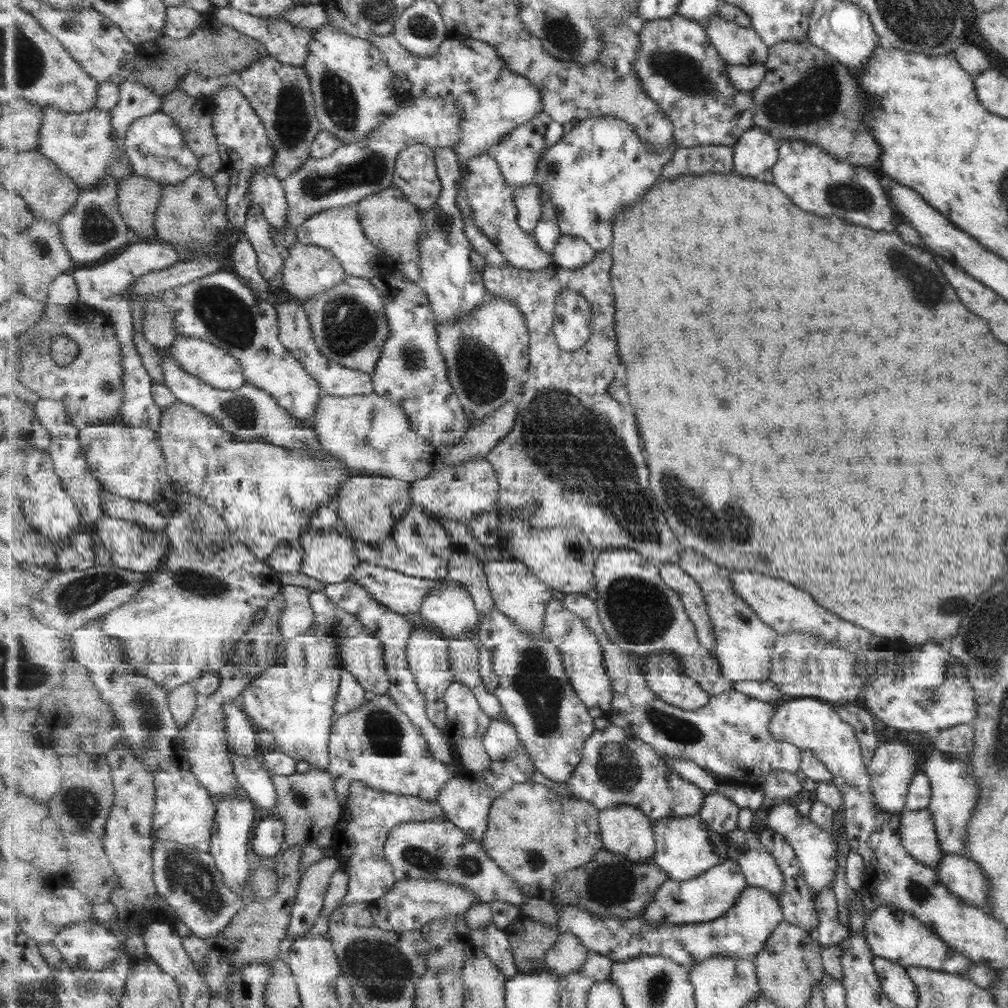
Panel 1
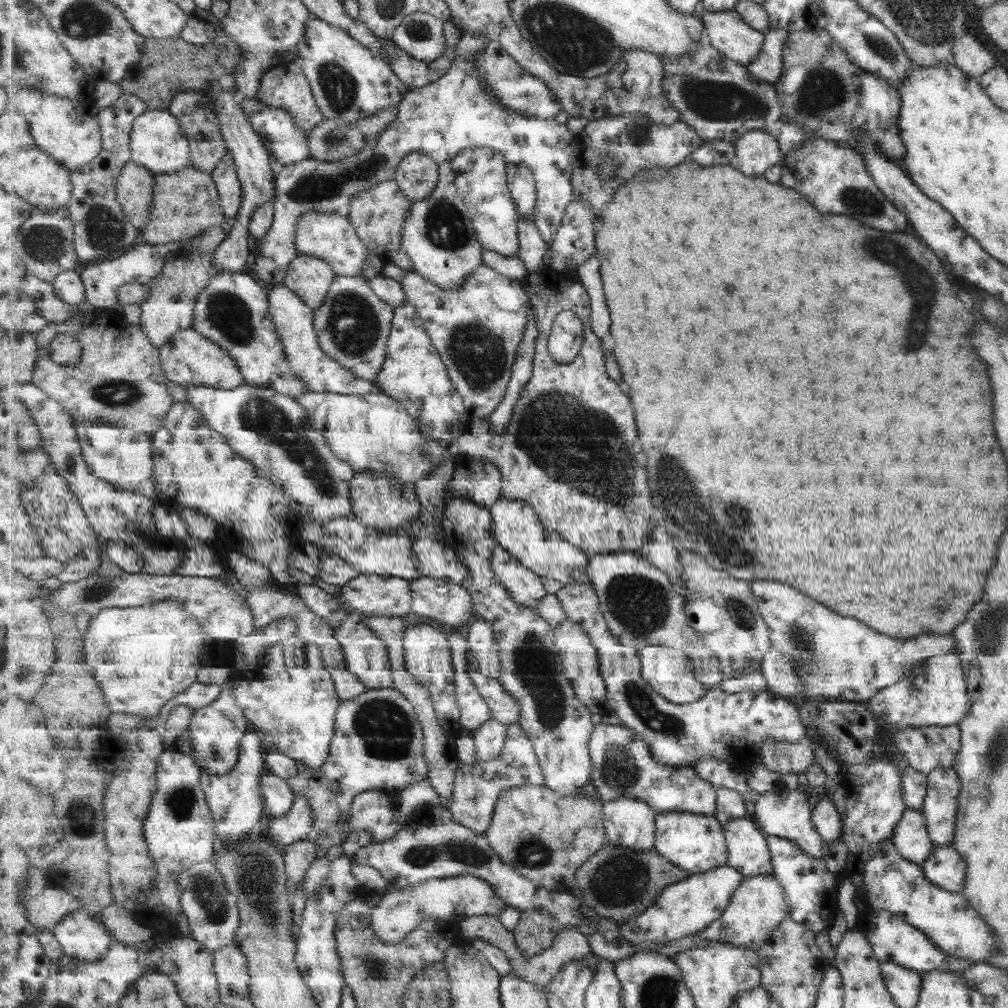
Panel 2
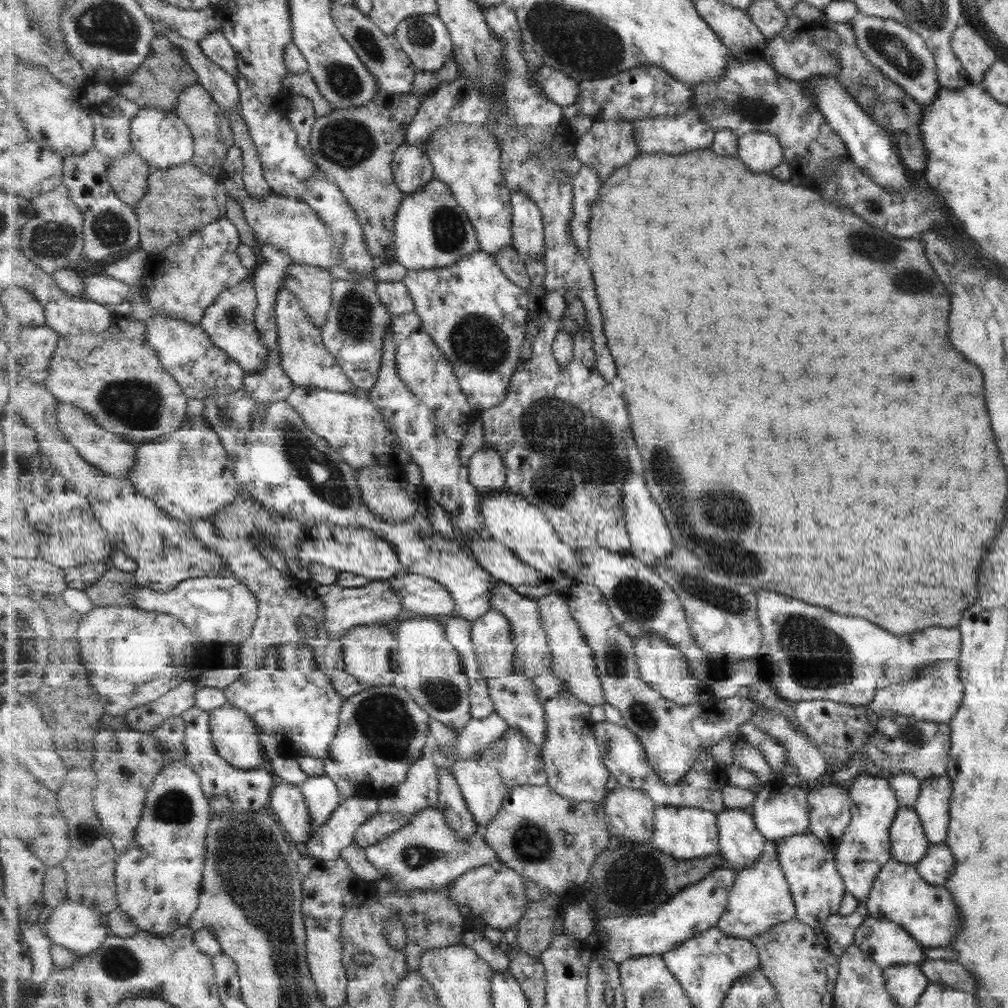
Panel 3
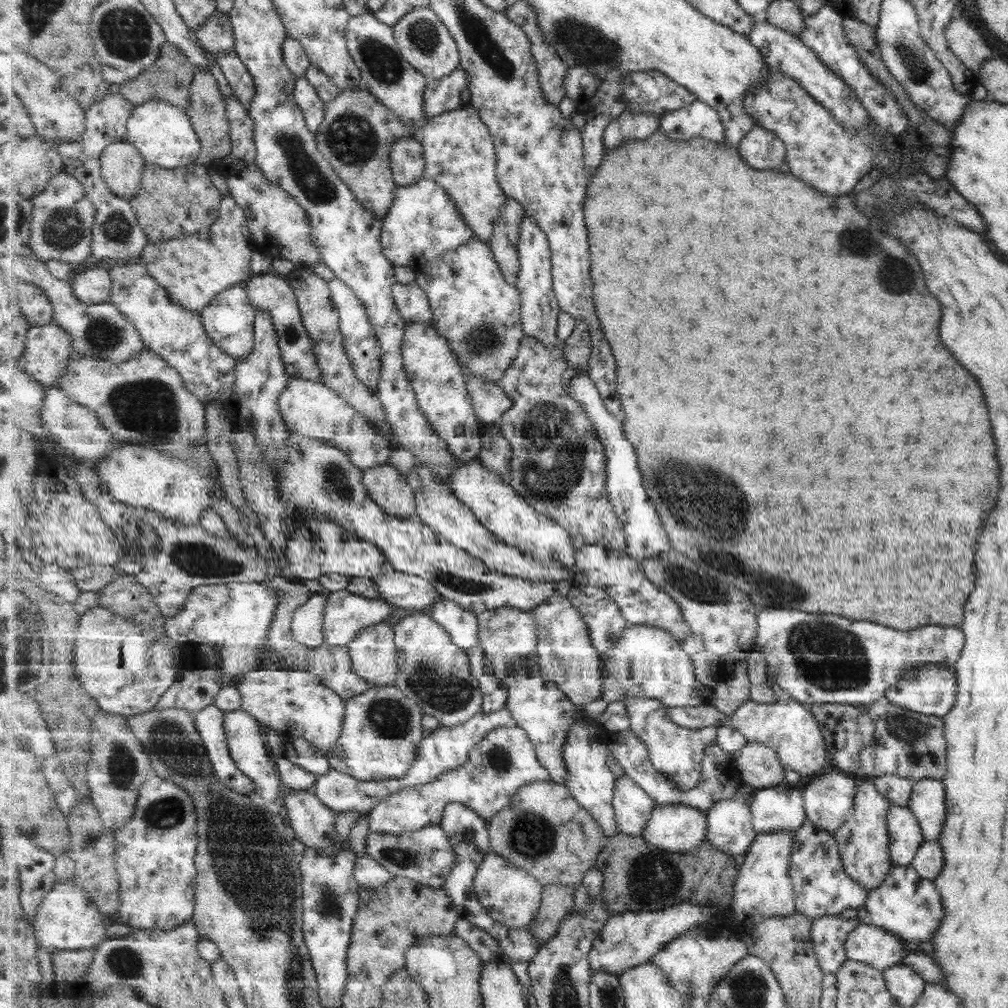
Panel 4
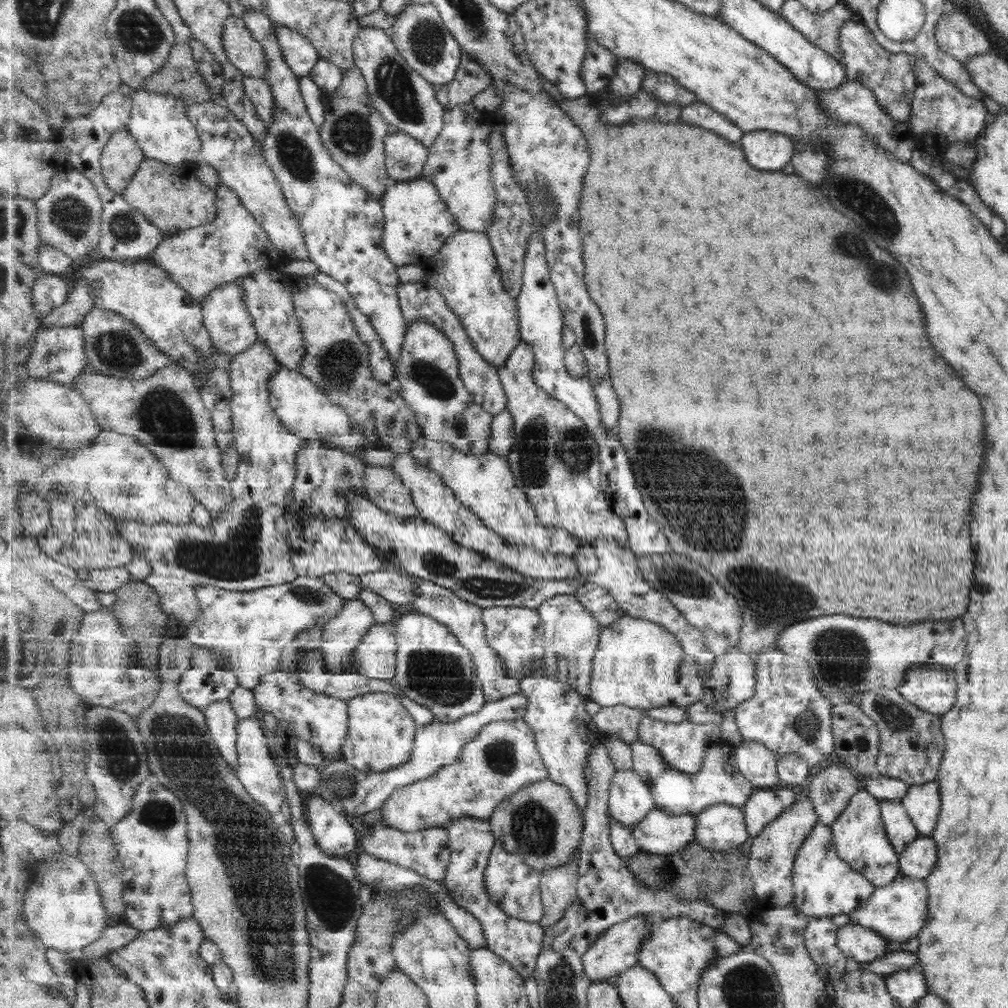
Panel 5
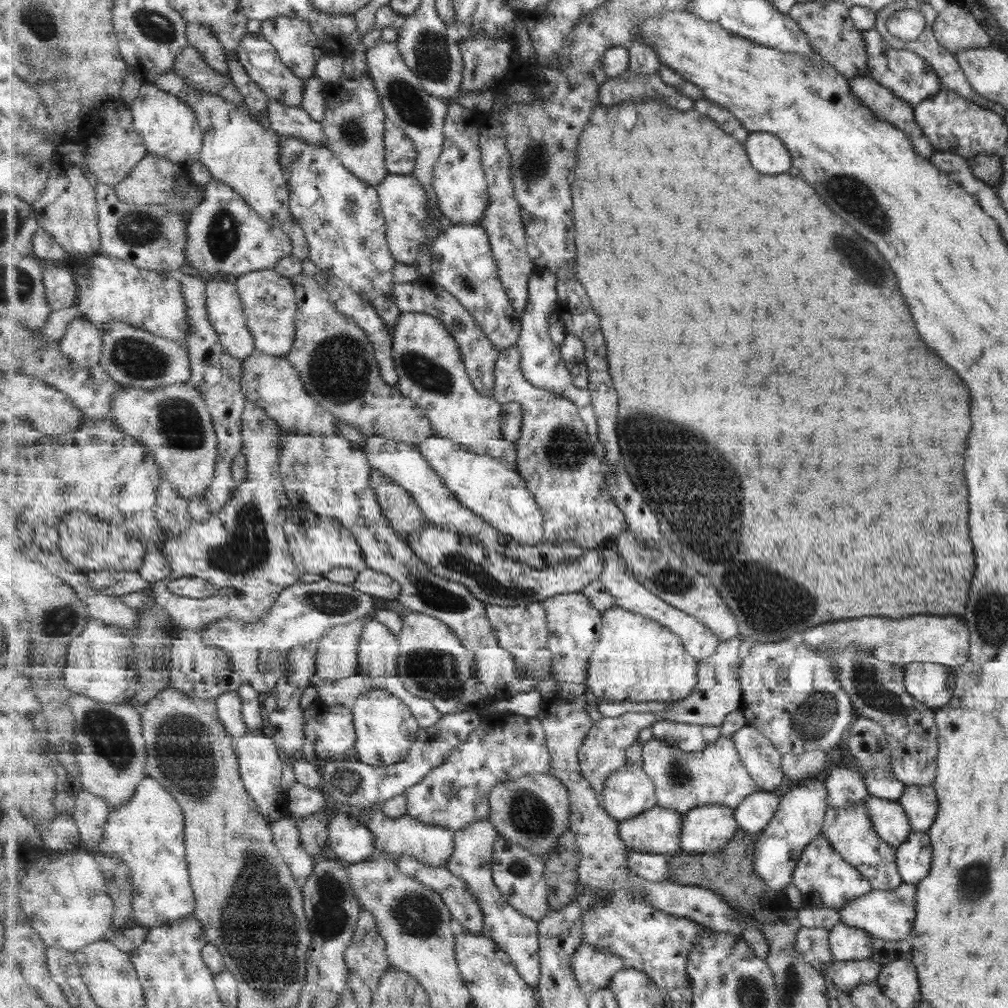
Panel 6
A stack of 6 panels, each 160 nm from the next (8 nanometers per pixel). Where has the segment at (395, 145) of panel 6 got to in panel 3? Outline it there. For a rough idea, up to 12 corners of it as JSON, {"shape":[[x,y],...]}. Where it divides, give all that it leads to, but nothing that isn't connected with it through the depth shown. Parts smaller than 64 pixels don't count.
{"shape":[[403,144],[392,163],[397,186],[419,192],[436,179],[427,151]]}

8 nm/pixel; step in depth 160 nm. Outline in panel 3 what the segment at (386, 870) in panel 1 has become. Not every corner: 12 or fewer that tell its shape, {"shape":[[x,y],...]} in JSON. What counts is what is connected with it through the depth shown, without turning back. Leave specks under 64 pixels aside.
{"shape":[[378,798],[343,799],[306,842],[316,861],[337,860],[359,827],[380,812]]}

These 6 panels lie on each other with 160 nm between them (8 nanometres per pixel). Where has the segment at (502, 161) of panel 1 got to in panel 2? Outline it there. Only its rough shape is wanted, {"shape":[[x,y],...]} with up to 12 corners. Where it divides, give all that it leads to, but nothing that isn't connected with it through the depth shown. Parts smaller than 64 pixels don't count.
{"shape":[[508,164],[508,186],[520,220],[537,214],[535,178]]}

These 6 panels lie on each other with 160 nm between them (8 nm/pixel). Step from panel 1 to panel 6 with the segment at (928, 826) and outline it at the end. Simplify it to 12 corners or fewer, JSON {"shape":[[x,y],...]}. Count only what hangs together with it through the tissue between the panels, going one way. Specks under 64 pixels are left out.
{"shape":[[868,794],[873,830],[895,848],[912,831],[897,800]]}

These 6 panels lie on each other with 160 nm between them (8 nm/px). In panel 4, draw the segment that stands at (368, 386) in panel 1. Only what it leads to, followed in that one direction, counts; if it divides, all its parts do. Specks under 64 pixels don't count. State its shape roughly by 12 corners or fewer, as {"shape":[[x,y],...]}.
{"shape":[[254,274],[244,285],[272,316],[290,378],[322,370],[292,284]]}

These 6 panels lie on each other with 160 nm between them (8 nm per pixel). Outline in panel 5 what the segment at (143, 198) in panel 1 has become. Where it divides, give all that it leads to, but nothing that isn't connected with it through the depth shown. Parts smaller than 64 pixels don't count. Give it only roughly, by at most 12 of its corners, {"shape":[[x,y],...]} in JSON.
{"shape":[[125,128],[103,150],[111,190],[123,195],[146,159]]}

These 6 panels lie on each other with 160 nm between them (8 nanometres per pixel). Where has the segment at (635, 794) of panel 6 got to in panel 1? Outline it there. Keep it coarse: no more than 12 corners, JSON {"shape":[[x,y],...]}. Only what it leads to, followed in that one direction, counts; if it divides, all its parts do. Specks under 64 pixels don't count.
{"shape":[[620,804],[600,811],[604,848],[633,862],[656,853],[654,822]]}

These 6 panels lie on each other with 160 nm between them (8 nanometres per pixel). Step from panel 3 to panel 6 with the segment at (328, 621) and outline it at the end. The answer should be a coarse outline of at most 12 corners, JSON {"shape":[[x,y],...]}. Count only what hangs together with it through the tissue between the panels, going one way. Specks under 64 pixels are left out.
{"shape":[[355,620],[317,642],[316,674],[357,674],[364,627]]}

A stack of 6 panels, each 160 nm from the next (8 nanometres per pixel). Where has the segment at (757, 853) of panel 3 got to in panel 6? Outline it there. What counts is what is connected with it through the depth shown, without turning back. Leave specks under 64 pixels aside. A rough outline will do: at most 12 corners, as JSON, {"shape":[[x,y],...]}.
{"shape":[[701,805],[683,816],[681,851],[721,850],[736,809]]}

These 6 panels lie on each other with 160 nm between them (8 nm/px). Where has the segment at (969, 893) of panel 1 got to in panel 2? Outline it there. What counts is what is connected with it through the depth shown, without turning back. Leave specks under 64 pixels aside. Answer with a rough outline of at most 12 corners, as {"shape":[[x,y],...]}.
{"shape":[[935,846],[920,866],[937,888],[962,892],[965,863]]}

